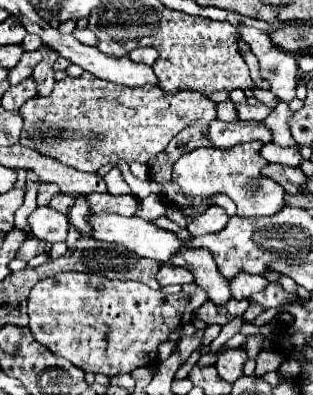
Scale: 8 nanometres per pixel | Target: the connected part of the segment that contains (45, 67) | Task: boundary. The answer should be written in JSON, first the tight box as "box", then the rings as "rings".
{"box":[33,52,59,96],"rings":[[[51,52],[49,56],[45,56],[35,68],[33,68],[33,80],[37,82],[37,96],[45,96],[53,90],[53,84],[55,84],[55,70],[53,70],[53,62],[59,58],[57,52]]]}

